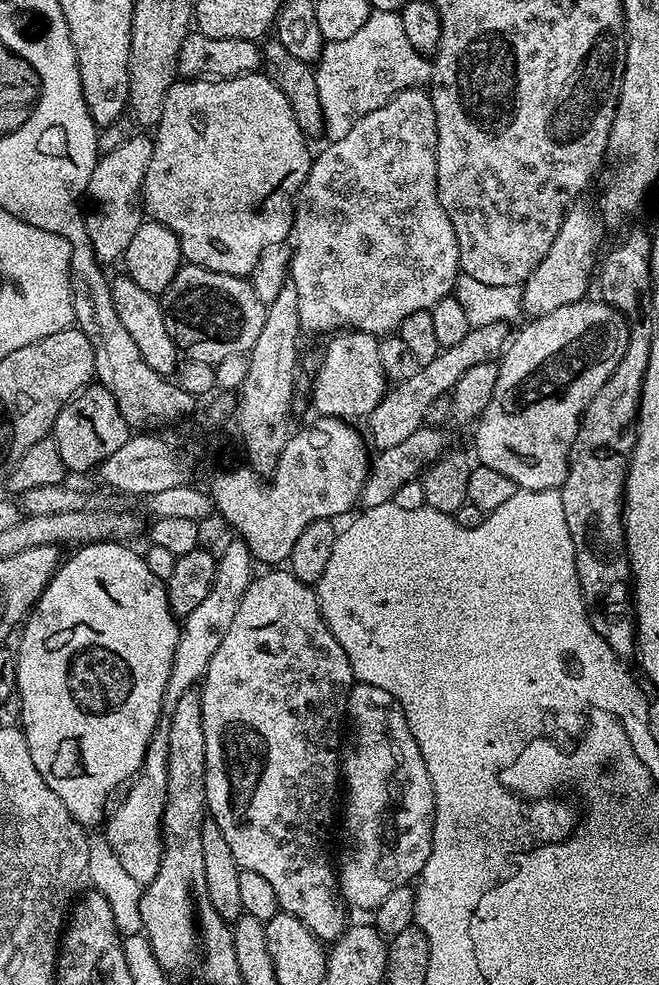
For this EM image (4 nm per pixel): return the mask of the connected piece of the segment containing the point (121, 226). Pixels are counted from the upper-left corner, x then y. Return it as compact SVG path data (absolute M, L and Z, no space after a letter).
M132 136L121 144L116 144L108 153L101 155L94 166L94 174L90 174L90 182L86 193L87 203L92 203L92 213L87 213L86 227L88 237L94 246L94 254L97 260L105 266L119 261L123 257L126 246L130 246L130 238L138 231L138 226L145 223L146 212L142 207L142 193L144 190L144 175L148 159L152 153L152 140L144 136Z

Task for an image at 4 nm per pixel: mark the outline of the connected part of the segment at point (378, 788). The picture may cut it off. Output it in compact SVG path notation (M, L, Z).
M356 682L348 692L346 739L343 741L340 753L340 774L343 796L345 792L344 832L348 835L349 842L356 845L345 850L340 864L338 860L338 896L349 909L368 908L368 910L374 910L379 904L386 902L386 894L390 894L390 890L398 890L398 886L403 884L411 885L426 866L426 858L430 858L430 850L432 849L432 815L436 807L434 806L434 790L430 786L430 774L426 774L426 762L422 762L422 750L418 750L418 742L414 742L414 734L410 734L406 714L402 714L396 699L390 694L386 694L386 690L381 690L380 687L373 684Z

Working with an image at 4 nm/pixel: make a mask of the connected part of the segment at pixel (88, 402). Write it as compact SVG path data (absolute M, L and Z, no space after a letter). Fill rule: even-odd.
M102 386L84 388L65 406L54 422L50 433L51 439L58 446L58 454L62 454L62 462L66 462L69 473L88 472L99 469L100 463L118 446L128 440L130 429L126 418L118 410L114 398Z

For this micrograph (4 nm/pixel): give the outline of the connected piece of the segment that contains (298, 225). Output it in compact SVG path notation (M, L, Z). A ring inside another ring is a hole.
M423 87L405 88L397 92L392 99L386 101L378 110L361 116L356 125L341 140L331 141L329 148L319 157L313 159L312 168L300 194L296 198L296 214L294 217L294 241L291 245L292 263L290 265L290 282L294 290L298 290L298 318L301 333L328 332L335 334L341 330L368 332L380 338L385 334L397 331L402 318L410 318L418 310L431 310L440 299L453 295L456 277L461 275L460 255L458 254L458 238L454 234L454 226L442 210L442 202L436 189L436 119L431 95Z

